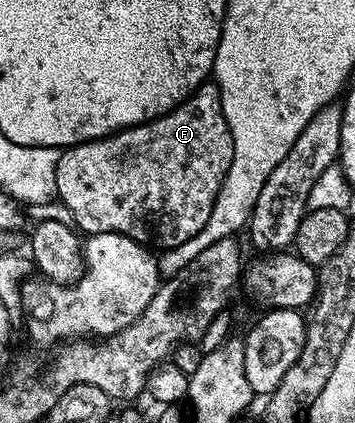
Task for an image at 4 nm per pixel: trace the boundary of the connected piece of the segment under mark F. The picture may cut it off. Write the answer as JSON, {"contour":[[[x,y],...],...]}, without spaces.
{"contour":[[[206,82],[178,108],[173,108],[168,114],[159,117],[157,120],[148,120],[145,124],[137,124],[133,128],[123,128],[121,131],[113,133],[112,136],[105,137],[103,140],[88,140],[85,144],[75,144],[72,148],[64,149],[57,163],[57,196],[59,200],[65,203],[66,210],[73,215],[74,221],[72,220],[72,223],[82,233],[84,233],[83,231],[85,231],[85,234],[114,232],[120,236],[137,240],[140,244],[146,246],[158,244],[158,249],[168,250],[179,246],[183,242],[187,242],[187,238],[199,234],[199,230],[203,230],[203,226],[207,226],[207,218],[211,218],[211,210],[215,206],[215,198],[223,186],[223,178],[231,166],[232,157],[233,139],[223,114],[221,92],[217,89],[216,83]]]}

